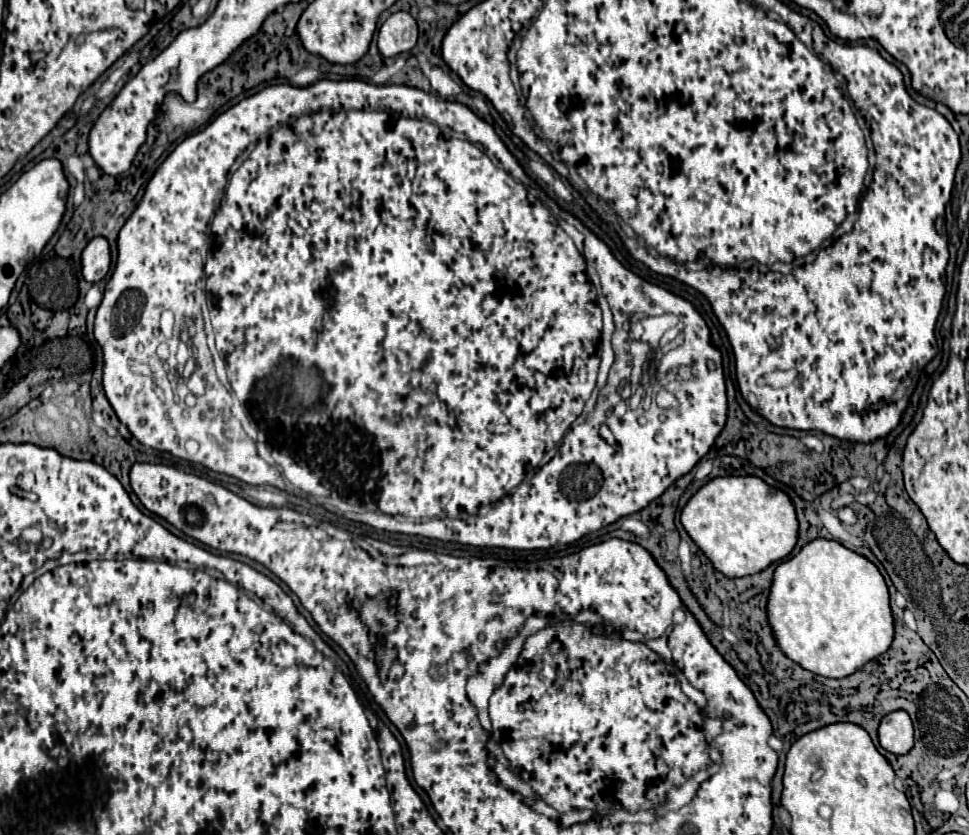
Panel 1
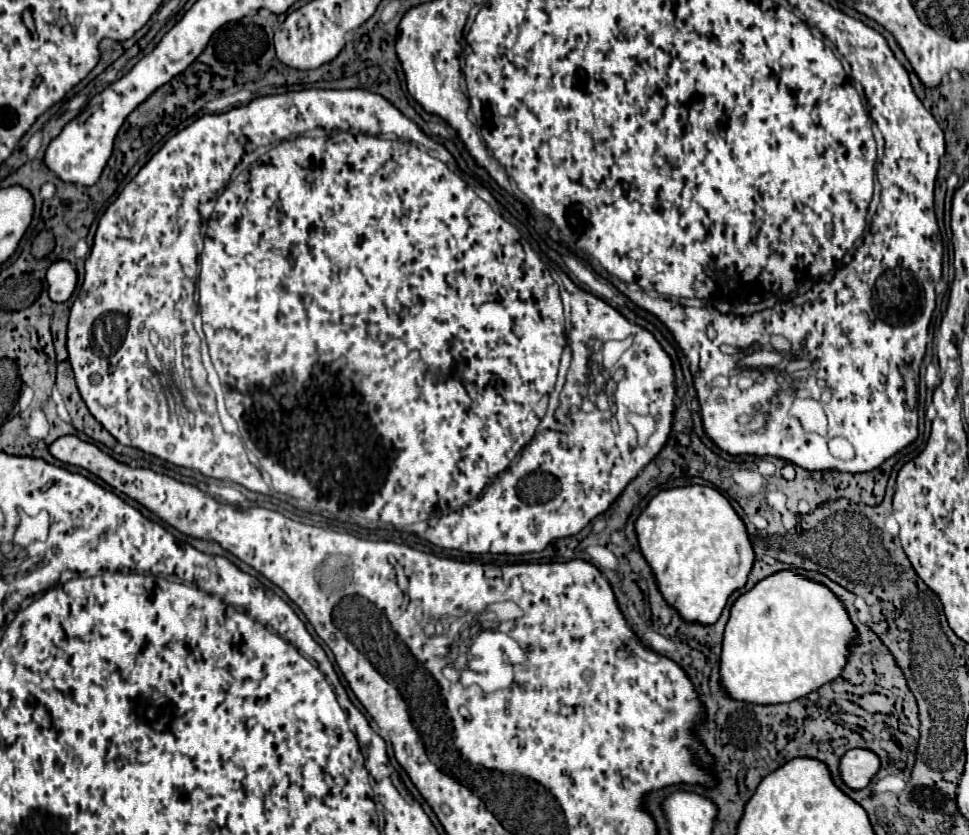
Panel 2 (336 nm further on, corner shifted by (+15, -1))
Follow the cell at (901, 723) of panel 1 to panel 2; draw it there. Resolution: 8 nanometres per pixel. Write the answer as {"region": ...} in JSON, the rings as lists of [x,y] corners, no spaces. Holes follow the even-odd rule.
{"region":[[[852,748],[840,760],[842,780],[856,790],[866,788],[878,770],[880,770],[880,758],[874,750],[868,748]]]}

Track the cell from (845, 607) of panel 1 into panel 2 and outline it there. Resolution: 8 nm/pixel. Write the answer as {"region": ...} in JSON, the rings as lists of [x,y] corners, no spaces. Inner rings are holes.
{"region":[[[780,570],[760,580],[752,590],[740,594],[732,604],[720,658],[722,686],[732,698],[752,704],[792,702],[836,680],[856,642],[858,630],[852,624],[848,610],[826,584],[814,582],[796,570]]]}

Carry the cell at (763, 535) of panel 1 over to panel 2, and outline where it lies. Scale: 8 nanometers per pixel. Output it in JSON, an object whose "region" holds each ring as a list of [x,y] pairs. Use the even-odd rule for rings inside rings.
{"region":[[[682,486],[656,494],[646,510],[636,520],[638,542],[644,558],[654,570],[658,588],[666,602],[674,606],[684,620],[714,624],[722,614],[728,596],[746,584],[746,578],[754,566],[754,546],[748,536],[744,520],[736,514],[728,498],[710,486]]]}

